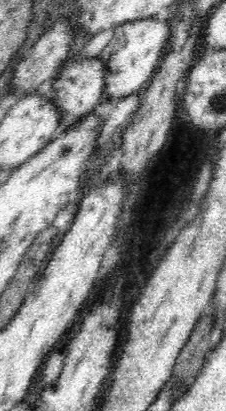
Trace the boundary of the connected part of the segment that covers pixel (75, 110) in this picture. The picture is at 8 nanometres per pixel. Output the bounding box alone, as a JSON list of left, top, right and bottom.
[53,56,105,131]

